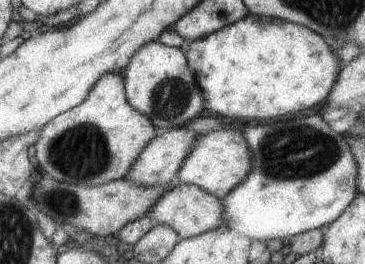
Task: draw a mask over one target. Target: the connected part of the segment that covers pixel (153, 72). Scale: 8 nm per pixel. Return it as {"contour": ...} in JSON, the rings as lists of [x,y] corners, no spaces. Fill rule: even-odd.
{"contour":[[[159,40],[144,44],[135,51],[122,74],[127,101],[131,107],[147,115],[160,131],[183,128],[198,115],[206,114],[205,99],[197,83],[197,75],[188,65],[185,48],[169,47]]]}

